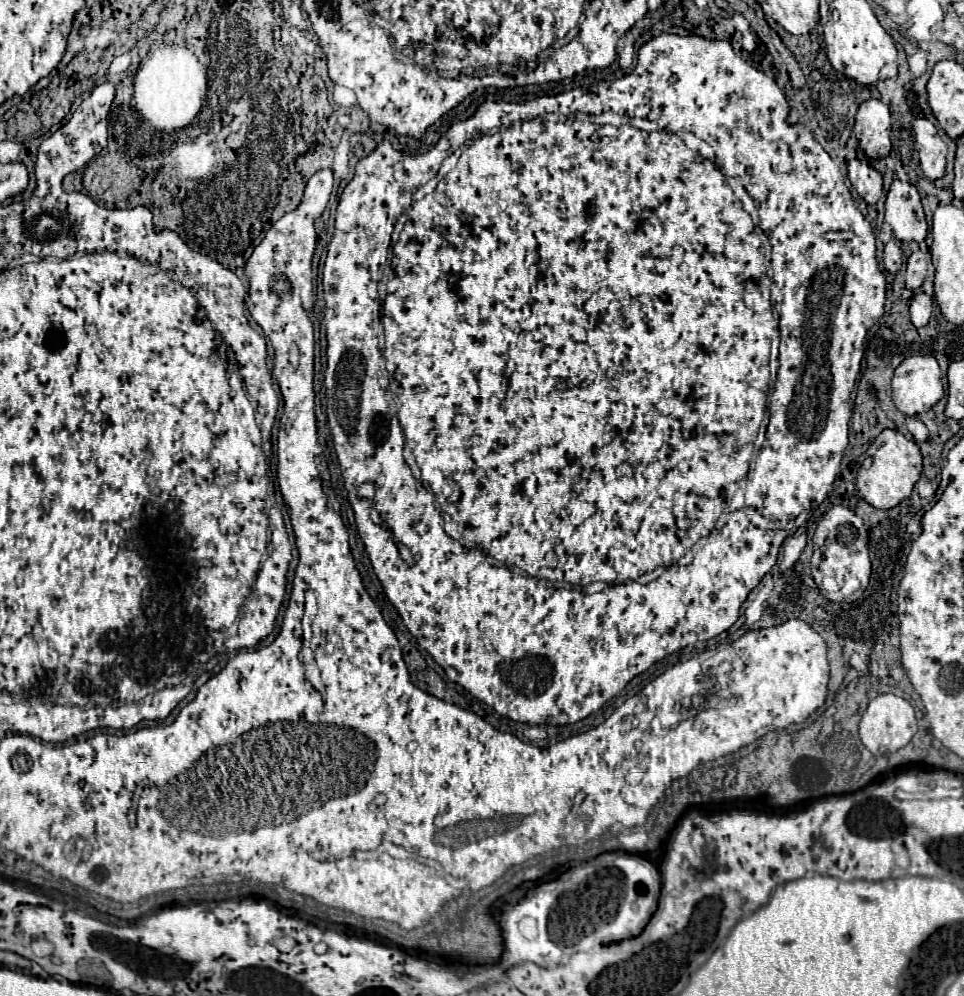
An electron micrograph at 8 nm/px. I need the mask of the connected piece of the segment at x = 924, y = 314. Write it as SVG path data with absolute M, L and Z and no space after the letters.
M917 290L913 300L911 300L911 306L909 306L909 312L911 312L911 322L913 326L925 326L931 318L931 310L933 310L933 298L927 296L925 292Z

